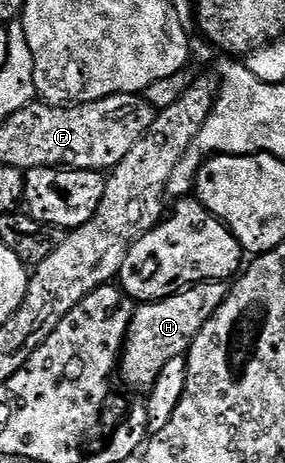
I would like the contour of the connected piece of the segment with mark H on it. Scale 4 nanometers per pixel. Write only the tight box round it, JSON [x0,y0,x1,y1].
[118,280,228,390]

